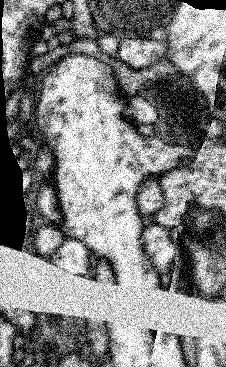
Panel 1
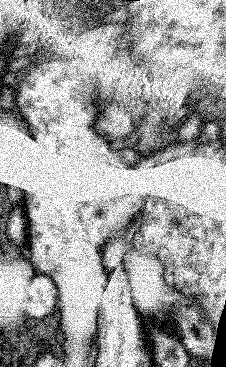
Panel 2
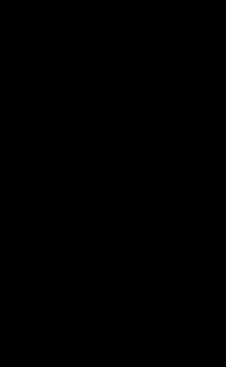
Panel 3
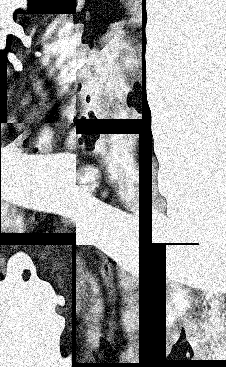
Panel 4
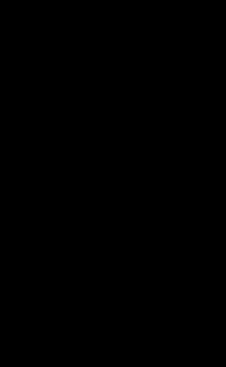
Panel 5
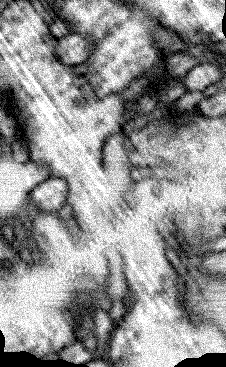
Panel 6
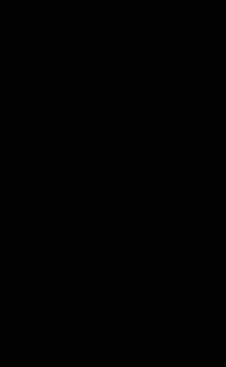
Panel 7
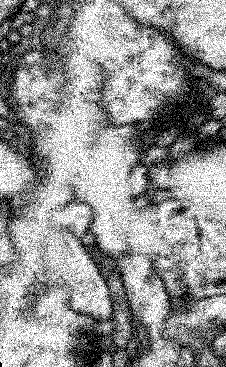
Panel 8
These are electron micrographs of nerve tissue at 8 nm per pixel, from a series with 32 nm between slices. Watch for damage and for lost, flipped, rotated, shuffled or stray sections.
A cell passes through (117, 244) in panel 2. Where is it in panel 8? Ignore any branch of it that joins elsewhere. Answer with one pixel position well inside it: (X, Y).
(137, 184)

